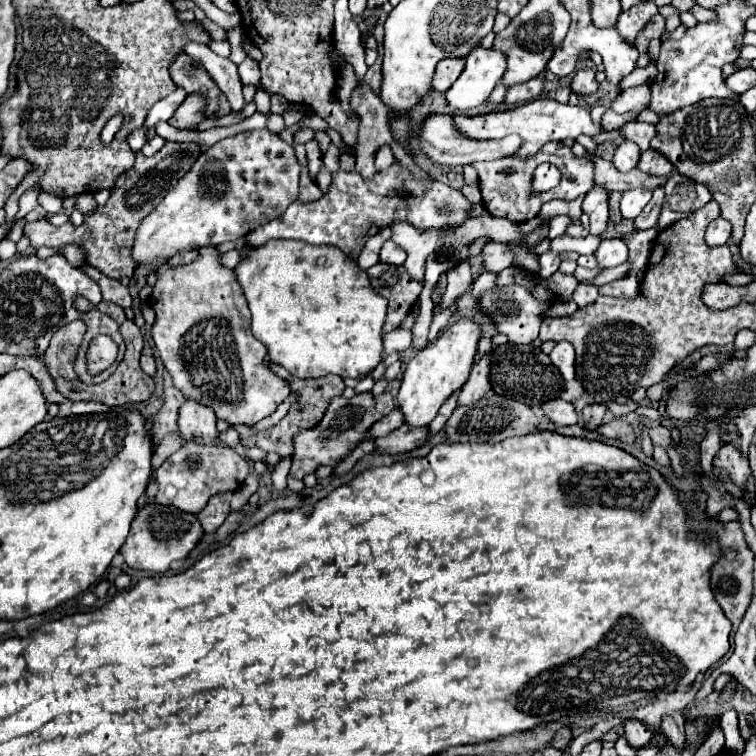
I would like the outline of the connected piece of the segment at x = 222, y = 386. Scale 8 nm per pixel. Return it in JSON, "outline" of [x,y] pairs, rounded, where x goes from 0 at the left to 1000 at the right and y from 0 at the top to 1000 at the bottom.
{"outline":[[[276,324],[266,327],[263,337],[250,351],[226,353],[224,348],[216,348],[213,353],[205,356],[208,374],[202,380],[197,401],[202,403],[208,425],[202,430],[200,443],[218,488],[226,493],[231,512],[245,525],[271,533],[284,544],[287,554],[295,554],[303,562],[311,560],[337,562],[348,552],[358,549],[369,538],[369,533],[374,533],[382,525],[382,512],[377,512],[377,504],[366,501],[366,496],[361,496],[348,483],[353,462],[345,451],[335,446],[329,433],[332,414],[321,382],[311,366],[311,358],[290,348],[290,337],[292,335],[287,332],[287,327]]]}

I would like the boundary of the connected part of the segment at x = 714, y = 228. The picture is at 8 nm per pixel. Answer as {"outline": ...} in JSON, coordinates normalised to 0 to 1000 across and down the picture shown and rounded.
{"outline":[[[948,287],[934,303],[933,320],[940,327],[959,324],[967,313],[967,307],[967,295],[956,287]]]}

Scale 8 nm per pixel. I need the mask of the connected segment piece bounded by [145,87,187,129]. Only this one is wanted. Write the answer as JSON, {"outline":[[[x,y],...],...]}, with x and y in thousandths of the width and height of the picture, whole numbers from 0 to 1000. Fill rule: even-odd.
{"outline":[[[234,115],[234,118],[231,118],[229,123],[224,123],[218,131],[208,134],[208,136],[200,142],[200,147],[197,147],[194,157],[192,157],[192,168],[202,171],[208,160],[224,160],[226,152],[231,149],[231,144],[245,134],[245,128],[247,128],[247,120],[245,120],[242,115]]]}

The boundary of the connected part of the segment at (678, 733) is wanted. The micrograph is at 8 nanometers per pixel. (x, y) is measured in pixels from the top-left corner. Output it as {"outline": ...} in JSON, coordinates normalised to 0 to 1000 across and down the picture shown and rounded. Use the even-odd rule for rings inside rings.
{"outline":[[[890,940],[890,943],[880,943],[874,948],[874,964],[882,975],[888,975],[890,985],[903,993],[906,988],[906,951],[901,946],[901,940]]]}

